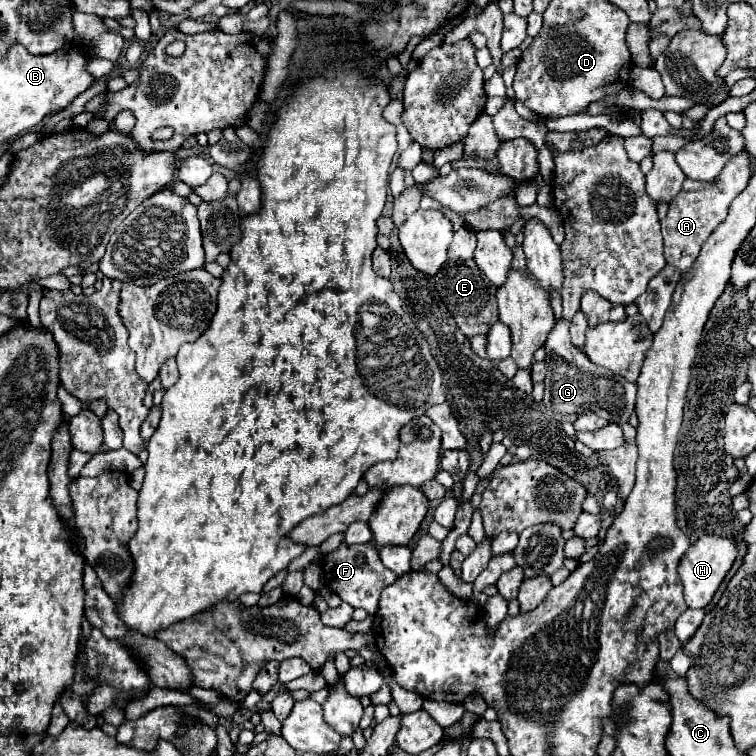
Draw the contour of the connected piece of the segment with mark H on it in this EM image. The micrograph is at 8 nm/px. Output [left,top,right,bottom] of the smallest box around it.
[679,534,737,608]

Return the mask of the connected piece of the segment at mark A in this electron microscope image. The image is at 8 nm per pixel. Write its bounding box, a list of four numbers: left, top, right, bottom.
[661,152,751,272]

